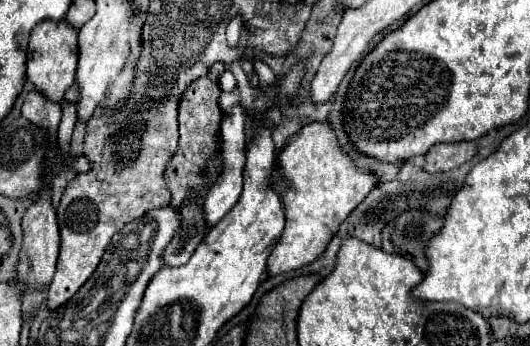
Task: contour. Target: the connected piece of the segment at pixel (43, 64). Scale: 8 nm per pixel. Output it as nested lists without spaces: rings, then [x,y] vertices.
[[[39,23],[31,33],[27,47],[27,79],[35,85],[39,93],[43,93],[49,101],[61,103],[65,91],[75,83],[75,67],[77,67],[77,31],[67,23]]]

